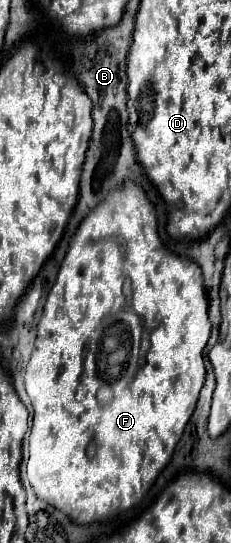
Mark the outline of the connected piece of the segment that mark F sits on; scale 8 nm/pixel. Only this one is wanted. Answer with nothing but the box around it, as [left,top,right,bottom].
[26,183,210,525]

